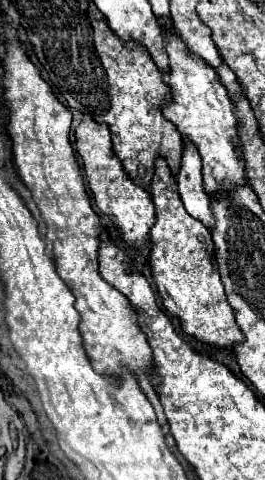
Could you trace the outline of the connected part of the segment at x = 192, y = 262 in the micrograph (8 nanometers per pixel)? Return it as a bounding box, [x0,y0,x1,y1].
[150,159,244,349]

